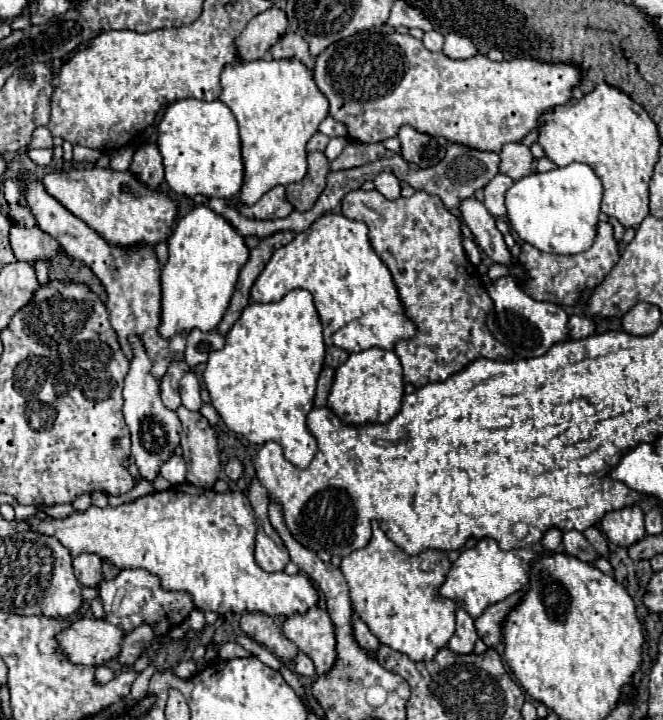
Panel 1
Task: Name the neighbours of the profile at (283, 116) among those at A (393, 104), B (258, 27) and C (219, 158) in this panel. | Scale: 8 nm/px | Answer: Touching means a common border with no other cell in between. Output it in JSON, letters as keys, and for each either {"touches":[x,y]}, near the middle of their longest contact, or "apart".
{"A":{"touches":[321,92]},"B":{"touches":[254,59]},"C":{"touches":[240,143]}}

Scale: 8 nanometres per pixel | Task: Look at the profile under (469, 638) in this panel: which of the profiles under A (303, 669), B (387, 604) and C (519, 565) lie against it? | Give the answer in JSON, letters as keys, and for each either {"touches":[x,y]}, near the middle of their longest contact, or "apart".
{"A":"apart","B":{"touches":[454,626]},"C":{"touches":[466,611]}}

